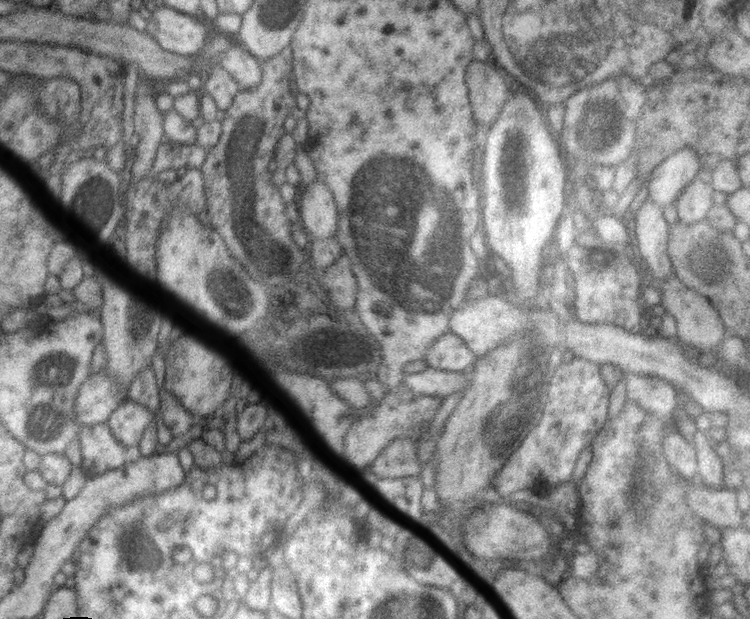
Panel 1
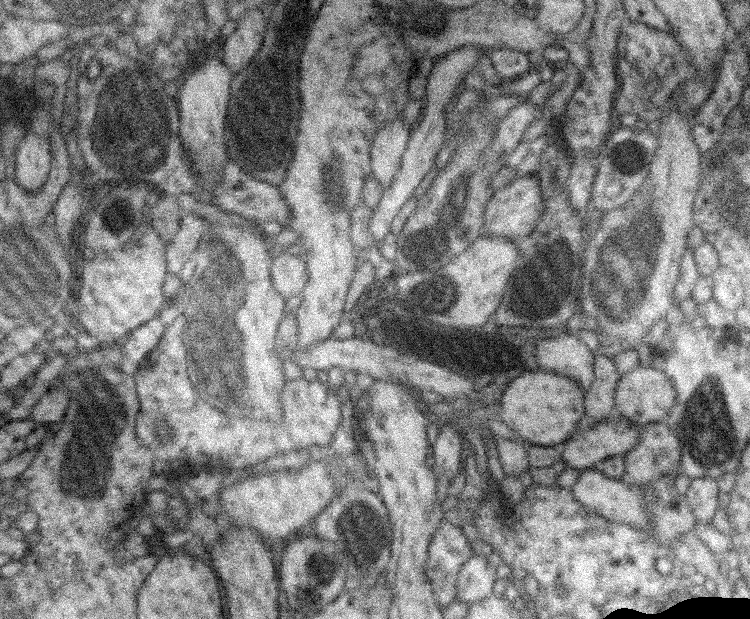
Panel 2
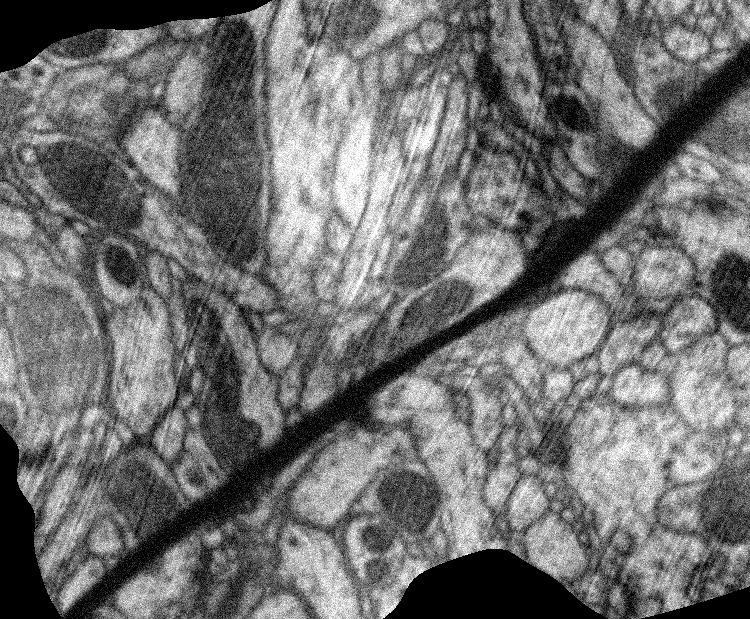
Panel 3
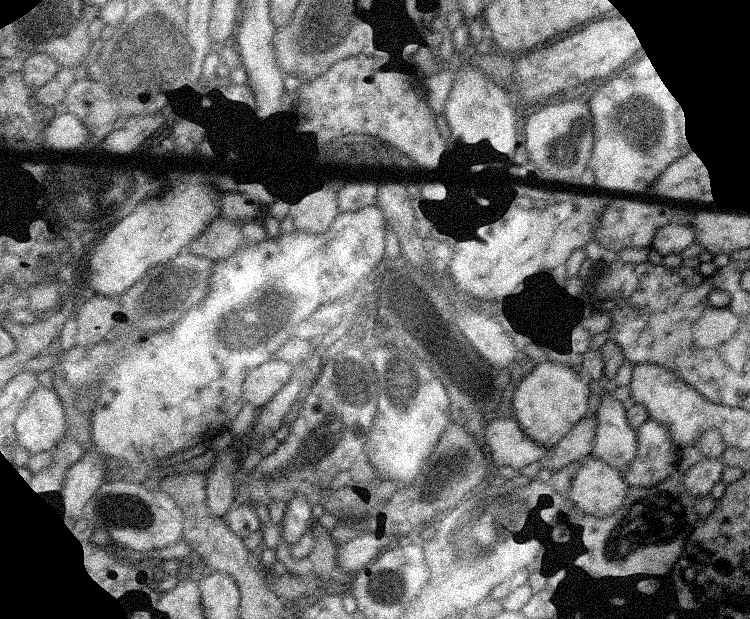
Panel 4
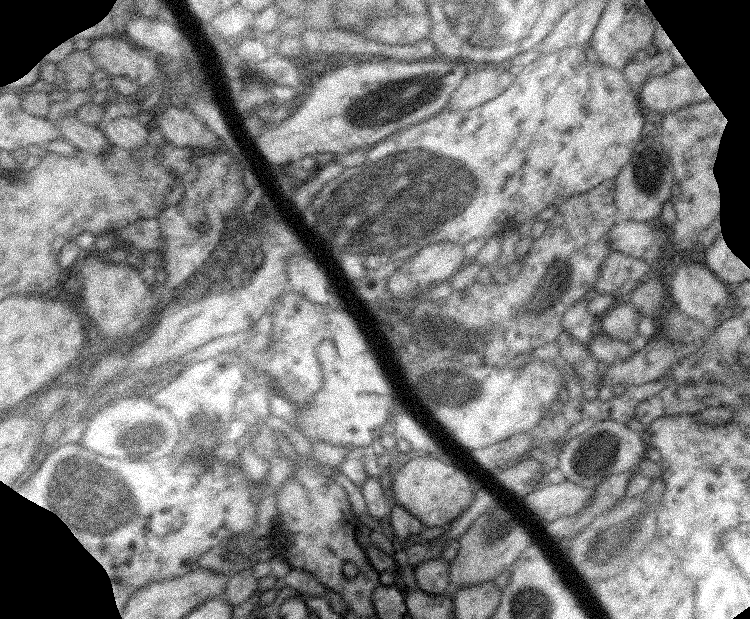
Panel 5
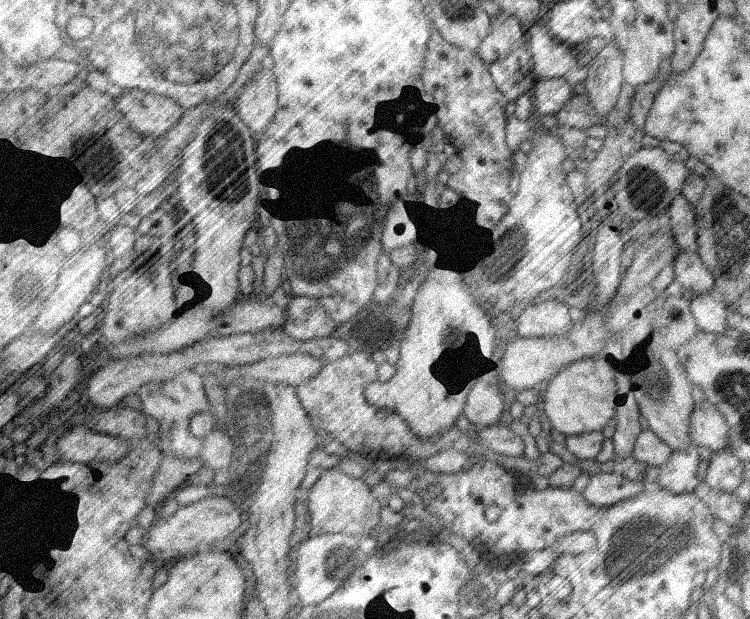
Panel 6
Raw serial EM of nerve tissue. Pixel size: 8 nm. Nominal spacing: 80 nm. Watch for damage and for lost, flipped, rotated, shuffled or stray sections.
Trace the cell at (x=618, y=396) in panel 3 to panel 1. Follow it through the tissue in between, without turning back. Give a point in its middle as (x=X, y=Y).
(x=56, y=540)

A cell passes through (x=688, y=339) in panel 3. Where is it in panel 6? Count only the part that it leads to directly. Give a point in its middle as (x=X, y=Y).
(x=679, y=476)

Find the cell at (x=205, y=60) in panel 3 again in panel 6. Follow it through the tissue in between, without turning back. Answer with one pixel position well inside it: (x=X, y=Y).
(x=259, y=104)

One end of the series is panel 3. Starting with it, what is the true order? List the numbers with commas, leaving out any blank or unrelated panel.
3, 2, 4, 1, 5, 6

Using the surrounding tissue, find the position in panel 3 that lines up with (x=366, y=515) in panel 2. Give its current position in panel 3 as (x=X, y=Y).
(x=407, y=478)

